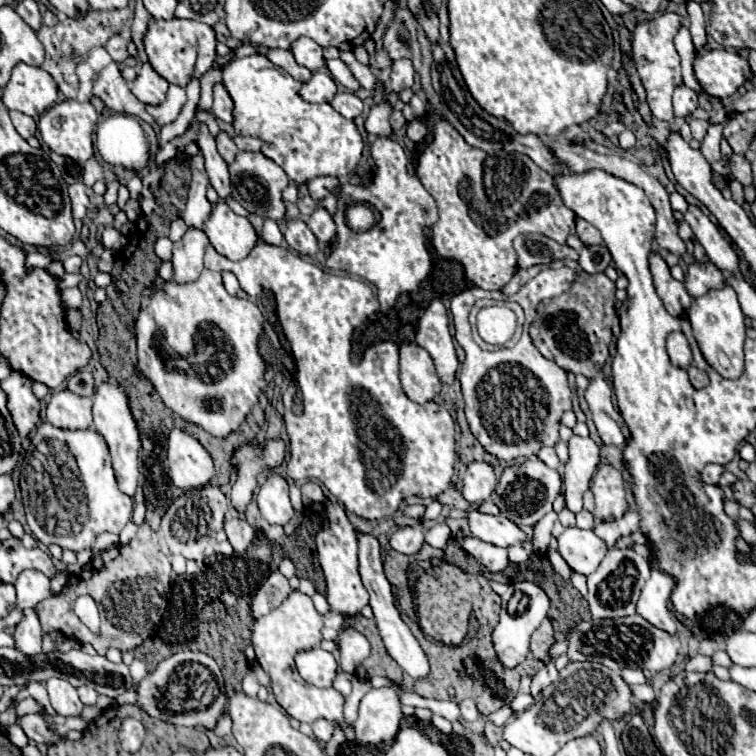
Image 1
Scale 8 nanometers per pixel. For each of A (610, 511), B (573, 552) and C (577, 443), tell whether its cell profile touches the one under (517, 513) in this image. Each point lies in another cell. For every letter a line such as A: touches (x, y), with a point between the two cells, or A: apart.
A: apart
B: apart
C: touches (561, 482)

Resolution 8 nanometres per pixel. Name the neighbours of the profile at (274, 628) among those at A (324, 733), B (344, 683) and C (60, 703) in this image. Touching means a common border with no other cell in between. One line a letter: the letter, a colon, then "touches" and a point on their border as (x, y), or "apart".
A: touches (322, 718)
B: touches (338, 691)
C: apart

